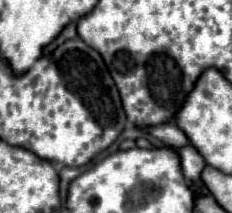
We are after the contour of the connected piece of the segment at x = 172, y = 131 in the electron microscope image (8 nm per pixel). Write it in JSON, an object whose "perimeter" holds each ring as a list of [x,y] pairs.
{"perimeter":[[[165,123],[165,125],[157,125],[157,127],[149,127],[147,129],[153,137],[157,137],[157,139],[161,139],[165,145],[169,145],[169,147],[177,147],[177,149],[181,149],[181,147],[187,147],[189,145],[189,139],[187,139],[187,135],[177,127],[177,125],[173,125],[173,123]]]}

